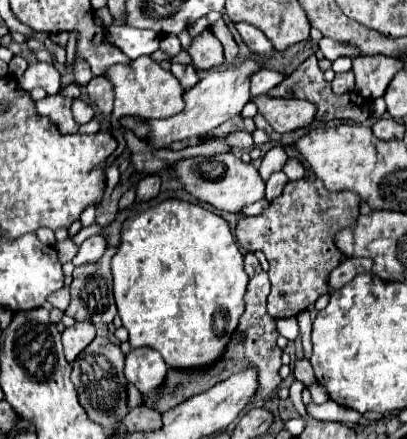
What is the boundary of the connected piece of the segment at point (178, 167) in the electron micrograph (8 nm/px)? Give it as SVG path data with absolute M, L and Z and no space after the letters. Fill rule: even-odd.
M215 154L211 158L197 156L179 160L175 164L175 174L183 182L187 192L191 192L201 202L209 202L217 210L241 212L245 206L265 198L265 182L259 176L259 170L253 164L247 164L233 154Z

